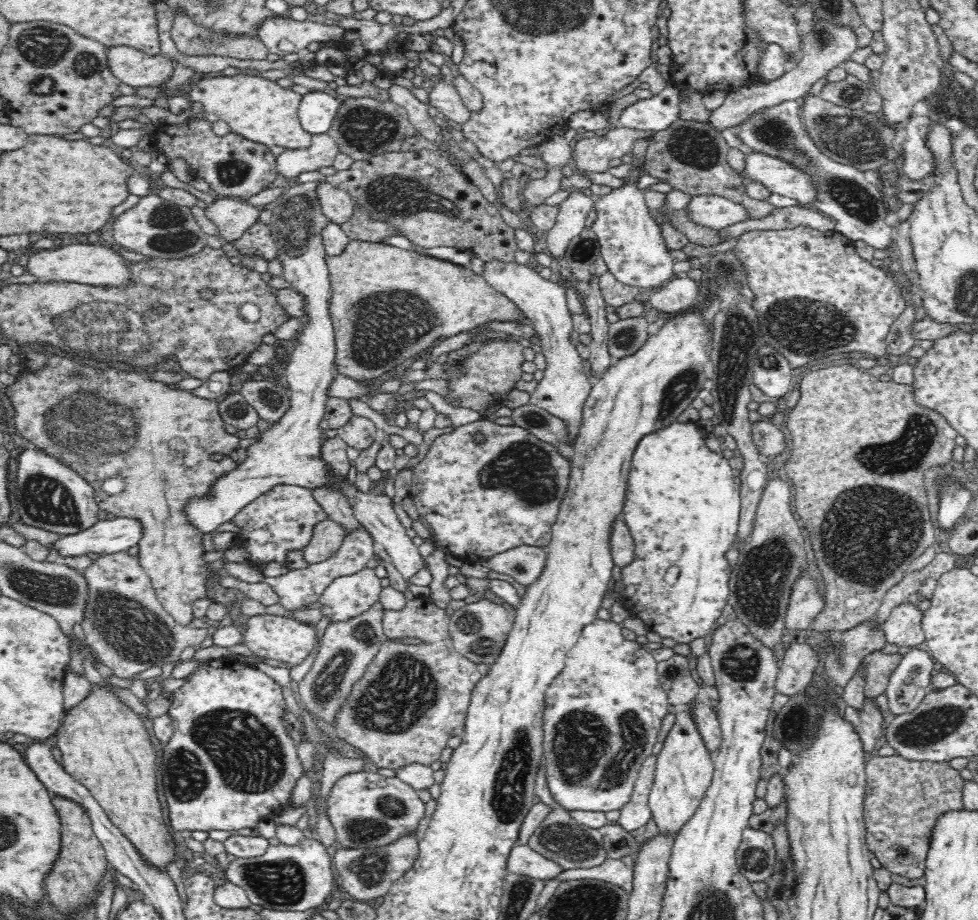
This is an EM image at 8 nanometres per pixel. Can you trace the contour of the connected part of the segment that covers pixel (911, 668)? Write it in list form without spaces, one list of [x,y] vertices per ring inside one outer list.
[[[913,647],[892,673],[885,695],[895,716],[914,710],[932,691],[934,660],[925,647]]]

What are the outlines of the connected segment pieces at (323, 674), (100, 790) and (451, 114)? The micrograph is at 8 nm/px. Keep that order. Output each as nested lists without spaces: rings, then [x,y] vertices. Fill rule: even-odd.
[[[380,602],[373,605],[366,614],[358,618],[328,625],[313,665],[298,683],[300,701],[308,713],[333,726],[335,714],[345,705],[352,686],[362,678],[367,664],[374,660],[381,642],[386,640],[382,625],[383,605]]]
[[[94,685],[82,702],[64,712],[55,736],[57,747],[62,754],[61,765],[66,772],[92,793],[111,822],[140,851],[146,863],[166,871],[166,865],[174,860],[174,855],[177,853],[177,838],[170,835],[162,817],[158,790],[156,790],[158,748],[150,741],[150,734],[146,731],[140,715],[124,704],[111,688]]]
[[[442,66],[442,80],[436,82],[428,91],[430,105],[440,111],[441,116],[459,127],[470,120],[471,111],[464,105],[460,94],[457,92],[453,81],[455,80],[455,68]]]

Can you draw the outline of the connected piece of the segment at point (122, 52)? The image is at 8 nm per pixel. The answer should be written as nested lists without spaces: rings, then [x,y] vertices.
[[[113,46],[107,48],[108,67],[121,83],[131,87],[168,84],[174,66],[170,58],[160,54],[150,56],[137,48]]]

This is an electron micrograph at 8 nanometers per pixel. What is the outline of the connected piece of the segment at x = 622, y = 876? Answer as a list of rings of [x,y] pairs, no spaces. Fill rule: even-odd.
[[[606,858],[602,864],[590,867],[588,870],[580,870],[580,868],[564,870],[556,876],[556,879],[561,882],[581,879],[602,880],[622,887],[626,894],[630,894],[632,892],[633,876],[633,868],[628,868],[622,863],[621,859]]]

